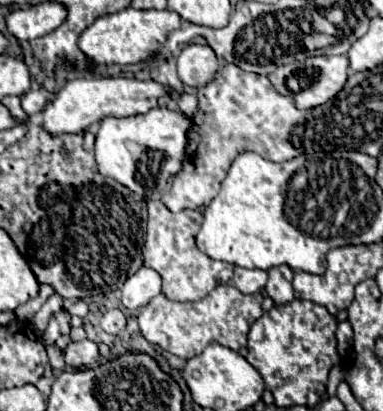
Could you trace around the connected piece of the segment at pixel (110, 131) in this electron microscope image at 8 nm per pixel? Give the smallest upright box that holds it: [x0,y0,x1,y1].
[95,107,191,201]

